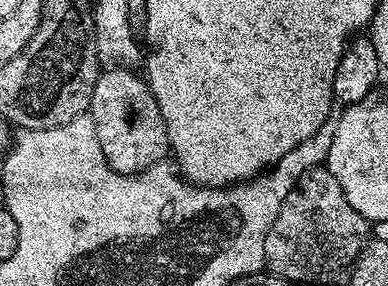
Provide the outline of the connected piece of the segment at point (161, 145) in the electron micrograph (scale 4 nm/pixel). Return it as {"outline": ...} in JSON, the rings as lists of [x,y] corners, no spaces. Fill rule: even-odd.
{"outline":[[[108,67],[101,72],[94,83],[90,113],[100,120],[98,144],[102,155],[120,172],[142,173],[151,165],[160,165],[169,156],[166,127],[152,88],[141,74],[139,77],[131,68]]]}

